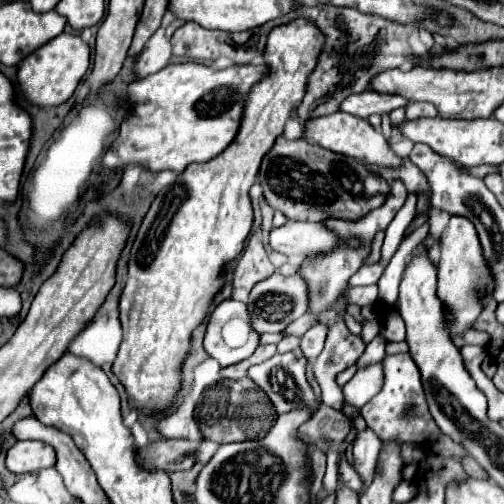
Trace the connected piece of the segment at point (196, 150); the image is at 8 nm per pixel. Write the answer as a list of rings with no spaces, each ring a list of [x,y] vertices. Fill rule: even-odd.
[[[190,61],[190,63],[168,65],[154,75],[136,79],[134,83],[128,85],[130,113],[122,119],[116,139],[102,158],[102,166],[116,169],[134,163],[146,167],[152,173],[164,169],[182,173],[190,163],[210,161],[232,143],[240,125],[246,95],[250,87],[266,75],[266,71],[268,69],[264,65],[238,65],[238,67],[232,65],[224,71],[214,71],[208,65]]]

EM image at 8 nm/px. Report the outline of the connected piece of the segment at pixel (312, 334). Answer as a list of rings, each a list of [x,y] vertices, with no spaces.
[[[316,325],[316,327],[310,327],[302,341],[300,341],[300,347],[302,351],[306,353],[308,359],[316,359],[316,355],[320,355],[322,347],[324,347],[324,339],[326,339],[326,327],[324,325]]]

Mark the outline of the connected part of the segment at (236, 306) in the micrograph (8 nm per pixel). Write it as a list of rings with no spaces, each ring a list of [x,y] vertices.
[[[236,299],[222,301],[210,315],[204,349],[222,367],[240,363],[258,347],[258,333],[250,325],[246,305]]]

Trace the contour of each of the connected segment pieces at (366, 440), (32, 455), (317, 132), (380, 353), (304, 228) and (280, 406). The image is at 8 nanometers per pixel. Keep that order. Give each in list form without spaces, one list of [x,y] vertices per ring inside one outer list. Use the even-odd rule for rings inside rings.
[[[366,429],[358,433],[356,443],[354,443],[354,469],[360,475],[364,487],[358,491],[358,495],[364,495],[368,489],[368,483],[372,483],[372,475],[376,471],[376,459],[382,451],[382,441],[372,429]]]
[[[18,441],[8,449],[6,467],[20,475],[20,473],[34,473],[44,467],[52,467],[56,463],[56,453],[50,445],[42,441]]]
[[[332,113],[332,115],[324,115],[324,117],[314,117],[314,119],[308,119],[304,123],[304,139],[324,147],[324,149],[330,149],[330,151],[336,151],[336,153],[342,153],[342,155],[348,155],[348,157],[354,157],[362,163],[368,163],[368,165],[382,165],[382,167],[398,167],[402,163],[402,157],[398,157],[386,143],[384,135],[380,131],[376,131],[366,119],[360,119],[360,117],[354,117],[350,113]]]
[[[376,335],[374,341],[366,345],[366,351],[364,351],[364,355],[356,361],[356,367],[358,367],[358,369],[366,369],[366,367],[370,367],[370,365],[376,365],[376,363],[380,363],[380,361],[384,359],[384,355],[386,355],[386,353],[384,353],[384,337],[382,337],[382,335]]]
[[[286,221],[286,225],[270,231],[270,247],[288,257],[310,257],[330,251],[338,243],[338,235],[322,223]]]
[[[278,353],[260,365],[252,365],[248,377],[270,397],[278,413],[296,407],[310,407],[316,411],[318,403],[314,401],[314,393],[306,381],[304,367],[304,359],[296,359],[292,353]]]

